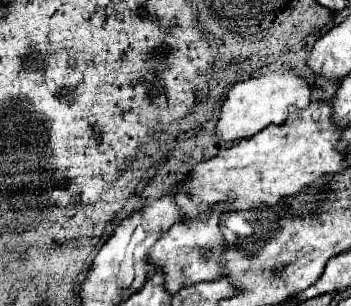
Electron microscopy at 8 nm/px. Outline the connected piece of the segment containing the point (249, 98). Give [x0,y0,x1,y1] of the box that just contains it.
[216,71,310,143]

